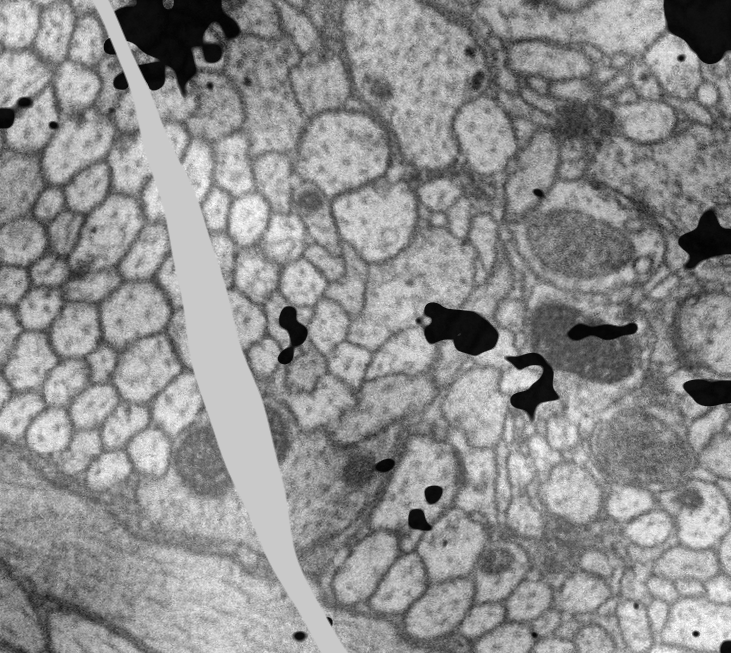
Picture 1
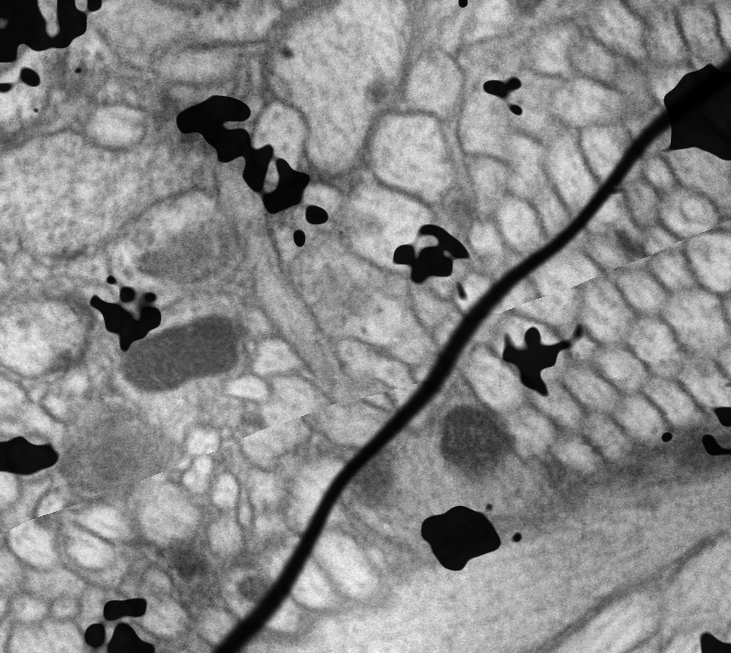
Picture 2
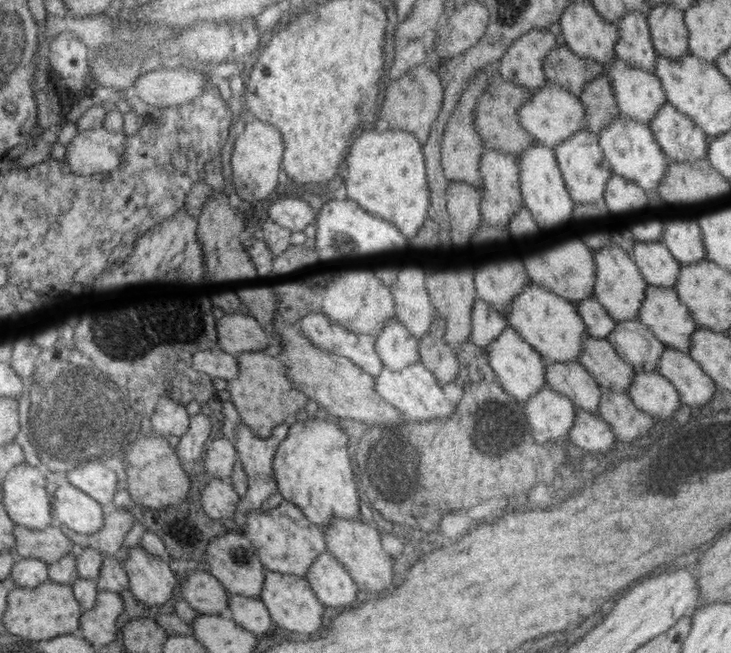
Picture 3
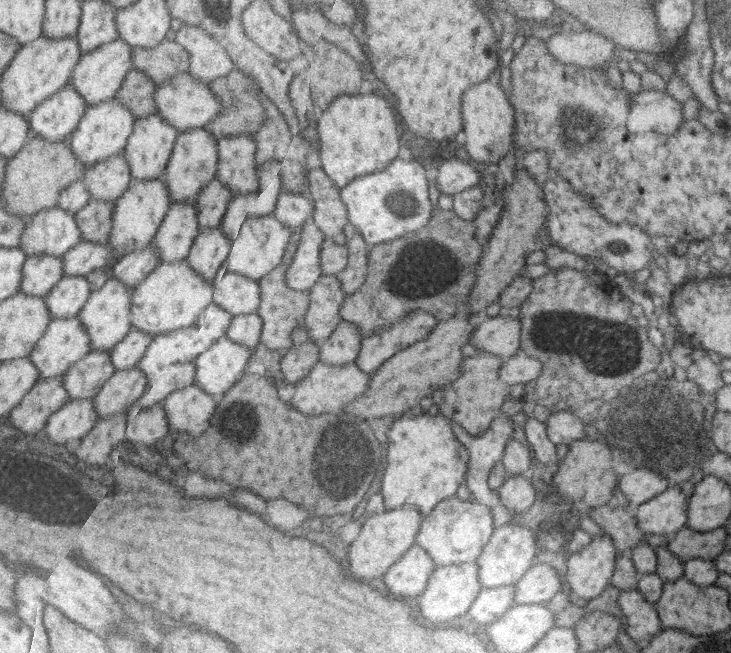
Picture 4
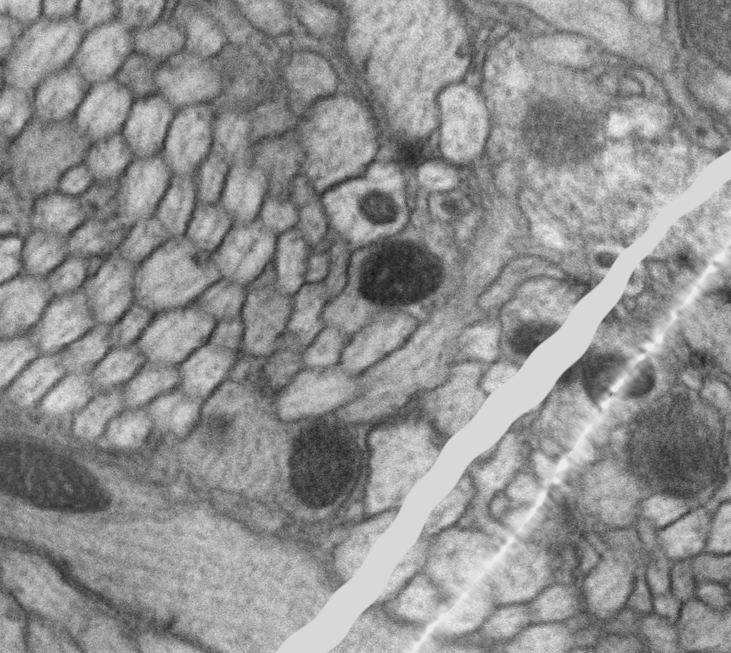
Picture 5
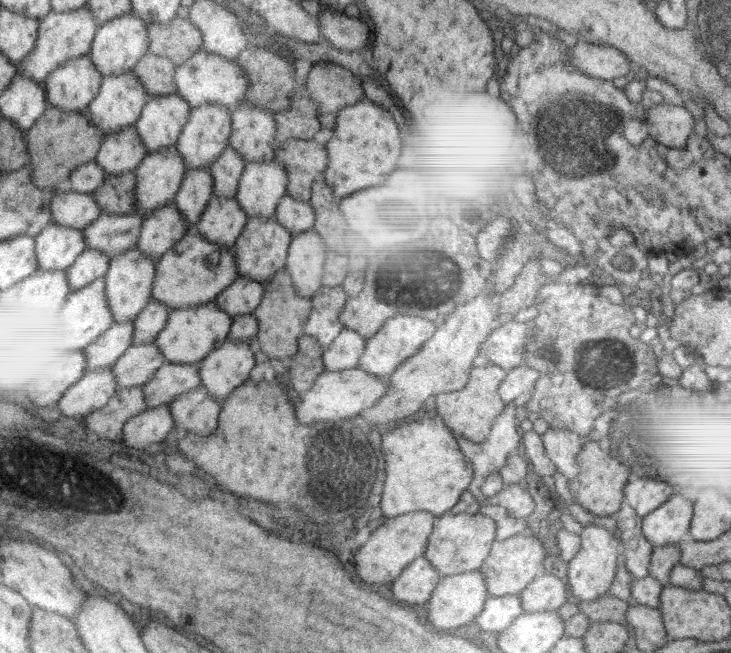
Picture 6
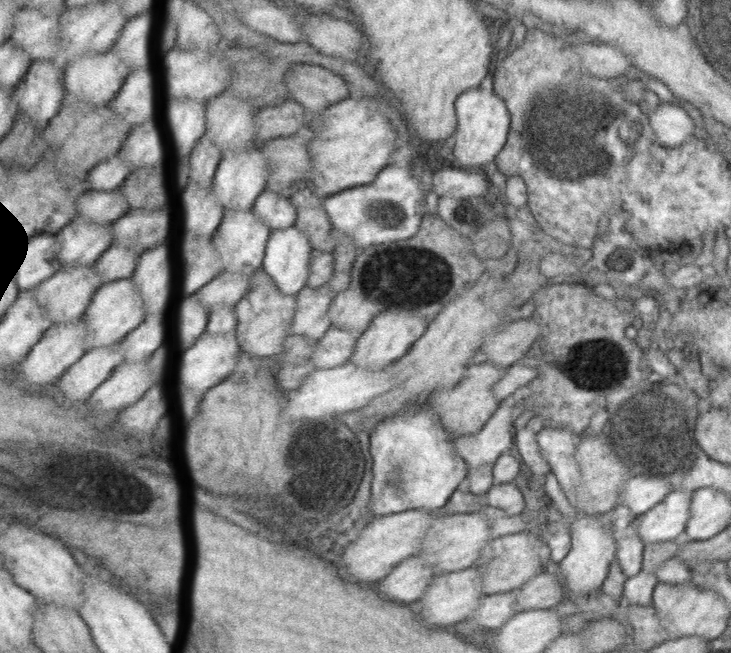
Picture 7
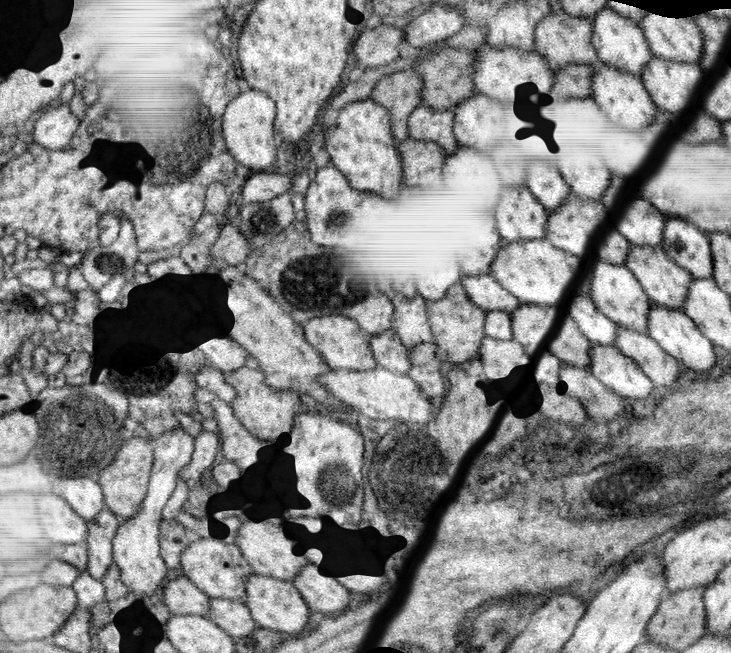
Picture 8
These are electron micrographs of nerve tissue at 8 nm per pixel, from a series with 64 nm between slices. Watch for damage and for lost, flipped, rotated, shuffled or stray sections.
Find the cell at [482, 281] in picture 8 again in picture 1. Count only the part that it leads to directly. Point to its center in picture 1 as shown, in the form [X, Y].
[242, 320]

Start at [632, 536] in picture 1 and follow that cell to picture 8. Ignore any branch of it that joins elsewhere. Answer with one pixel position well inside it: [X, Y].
[61, 525]

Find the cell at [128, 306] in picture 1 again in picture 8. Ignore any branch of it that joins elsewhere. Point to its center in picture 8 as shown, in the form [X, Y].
[536, 274]

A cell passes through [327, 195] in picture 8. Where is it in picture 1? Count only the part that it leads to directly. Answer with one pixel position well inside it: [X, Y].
[378, 222]

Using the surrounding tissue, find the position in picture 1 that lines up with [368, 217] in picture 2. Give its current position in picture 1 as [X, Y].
[401, 207]

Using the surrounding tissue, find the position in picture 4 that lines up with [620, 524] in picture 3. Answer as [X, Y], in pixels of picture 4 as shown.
[114, 520]

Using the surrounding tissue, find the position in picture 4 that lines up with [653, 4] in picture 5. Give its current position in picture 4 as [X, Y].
[680, 1]

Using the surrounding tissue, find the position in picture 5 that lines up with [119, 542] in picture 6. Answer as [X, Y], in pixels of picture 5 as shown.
[108, 541]

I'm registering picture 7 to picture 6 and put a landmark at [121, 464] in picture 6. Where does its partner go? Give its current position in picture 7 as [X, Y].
[148, 464]

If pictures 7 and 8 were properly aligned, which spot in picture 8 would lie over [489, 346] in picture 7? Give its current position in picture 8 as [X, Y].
[245, 353]

